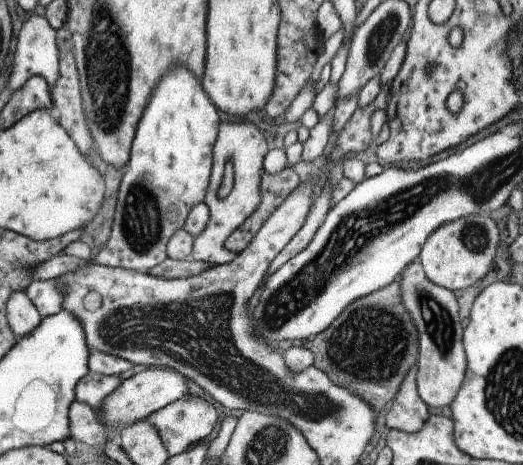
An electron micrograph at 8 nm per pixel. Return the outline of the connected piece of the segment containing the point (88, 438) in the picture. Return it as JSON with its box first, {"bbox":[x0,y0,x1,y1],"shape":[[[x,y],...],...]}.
{"bbox":[68,400,114,448],"shape":[[[75,400],[68,409],[69,436],[74,442],[99,448],[114,432],[108,431],[98,421],[88,404]]]}

